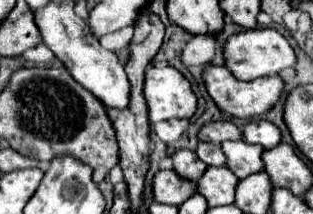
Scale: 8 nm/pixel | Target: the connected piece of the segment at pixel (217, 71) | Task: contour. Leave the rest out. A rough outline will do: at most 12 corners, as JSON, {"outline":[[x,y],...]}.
{"outline":[[208,65],[206,89],[224,115],[256,117],[284,93],[274,77],[240,81]]}

